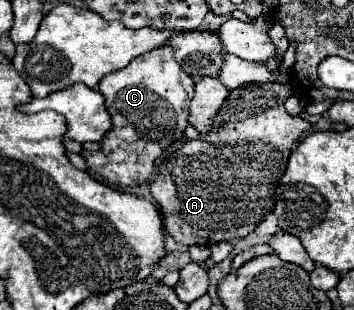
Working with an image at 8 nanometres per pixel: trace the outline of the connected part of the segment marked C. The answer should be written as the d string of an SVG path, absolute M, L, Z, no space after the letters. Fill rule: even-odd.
M165 45L101 79L99 93L105 97L105 109L113 119L113 127L99 141L99 151L81 151L91 173L119 187L137 187L151 181L155 161L163 155L163 149L183 139L189 125L191 97L183 87L185 75L188 74L173 57L173 47Z

